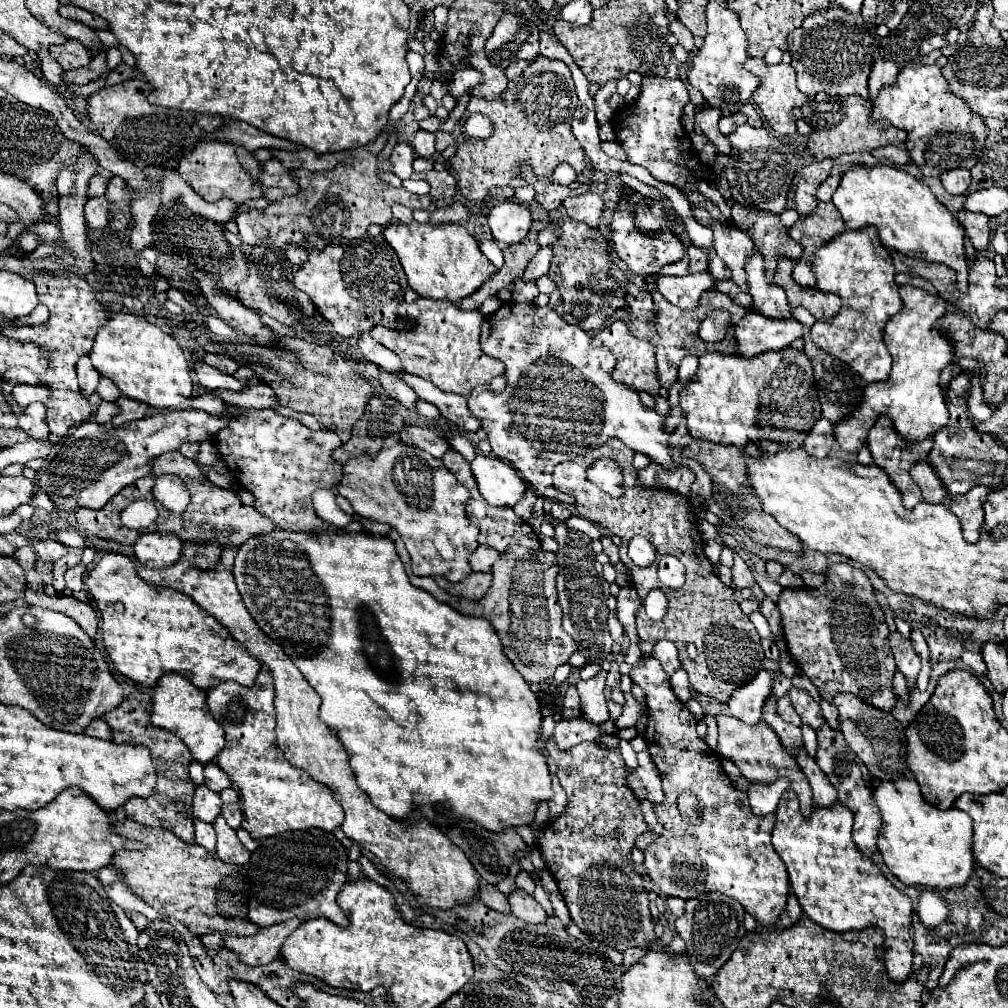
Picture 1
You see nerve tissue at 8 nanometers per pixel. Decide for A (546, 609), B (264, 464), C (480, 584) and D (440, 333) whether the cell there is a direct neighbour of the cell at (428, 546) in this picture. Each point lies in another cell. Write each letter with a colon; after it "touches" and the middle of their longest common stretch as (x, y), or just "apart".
A: touches (427, 575)
B: touches (341, 477)
C: touches (449, 580)
D: apart

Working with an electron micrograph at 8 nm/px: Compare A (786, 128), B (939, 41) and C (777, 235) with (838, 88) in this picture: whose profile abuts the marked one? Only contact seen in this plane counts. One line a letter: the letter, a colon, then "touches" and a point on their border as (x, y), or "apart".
A: touches (795, 83)
B: apart
C: apart

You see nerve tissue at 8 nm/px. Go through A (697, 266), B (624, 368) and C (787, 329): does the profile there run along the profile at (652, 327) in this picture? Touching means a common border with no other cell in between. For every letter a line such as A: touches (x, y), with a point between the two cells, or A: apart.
A: apart
B: touches (653, 351)
C: touches (734, 341)

